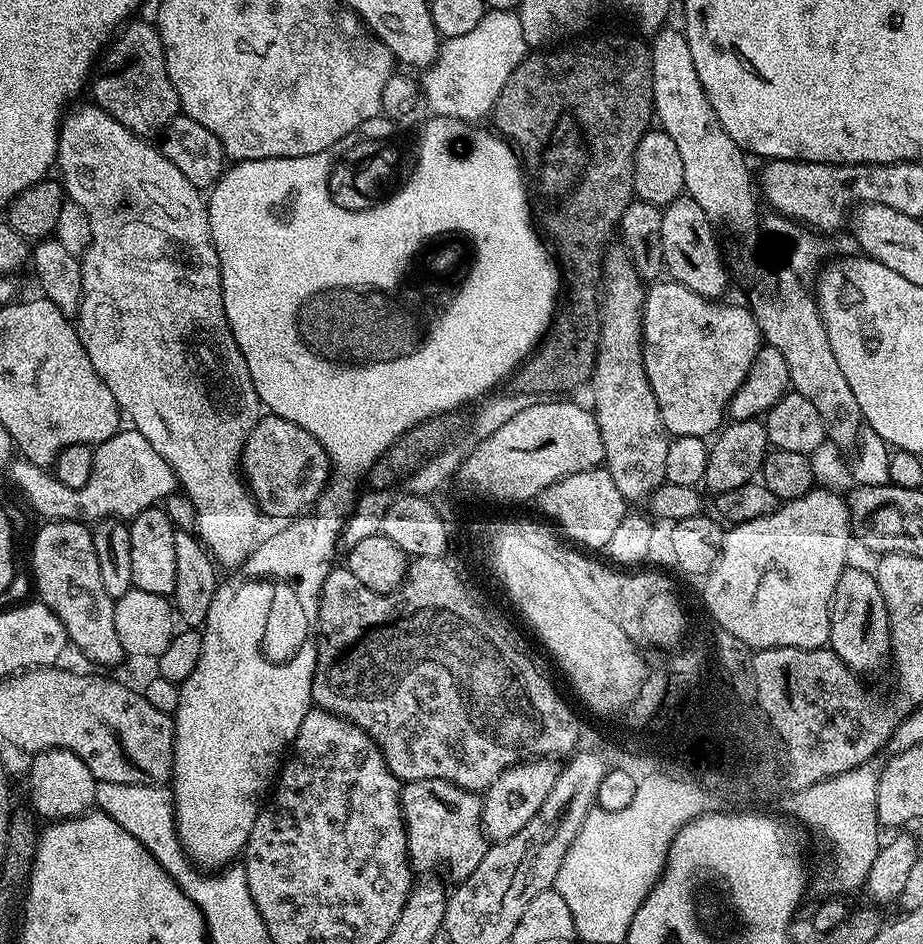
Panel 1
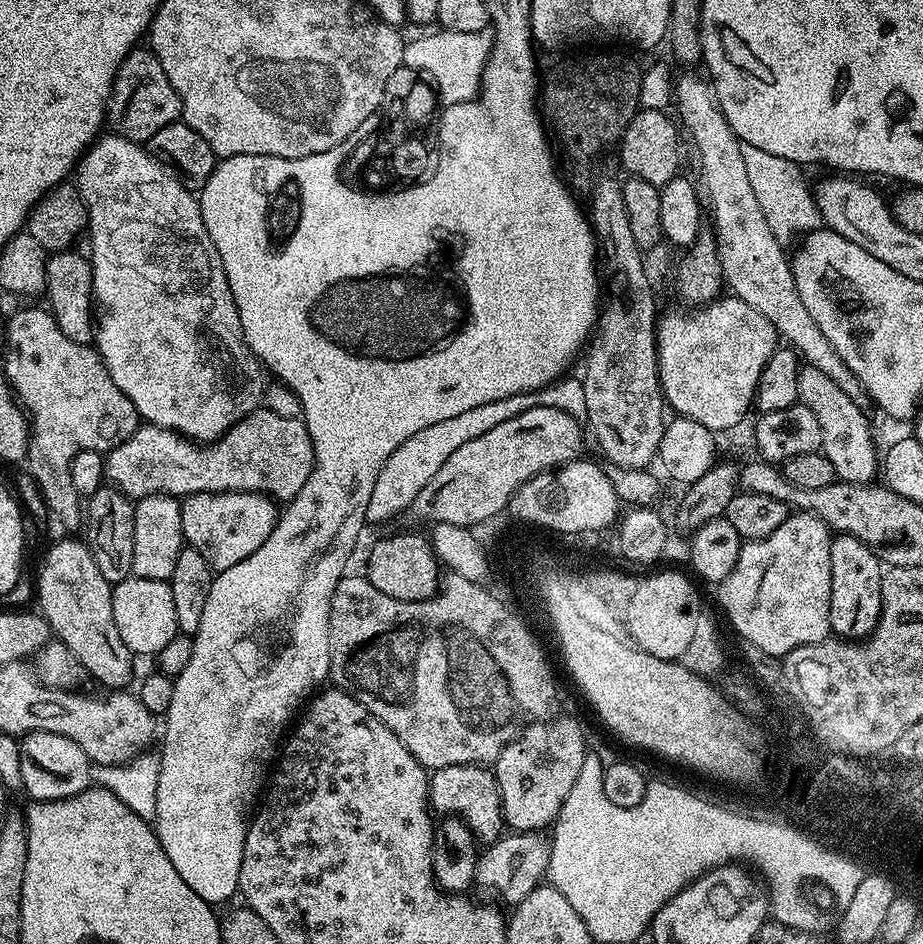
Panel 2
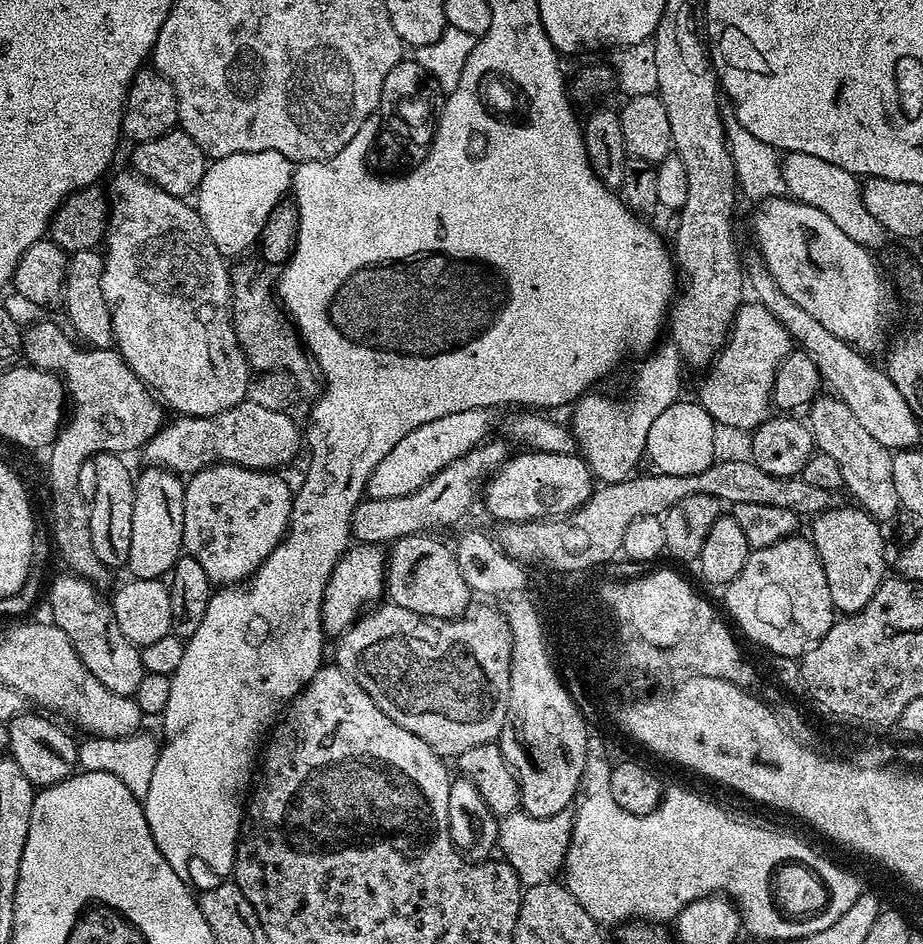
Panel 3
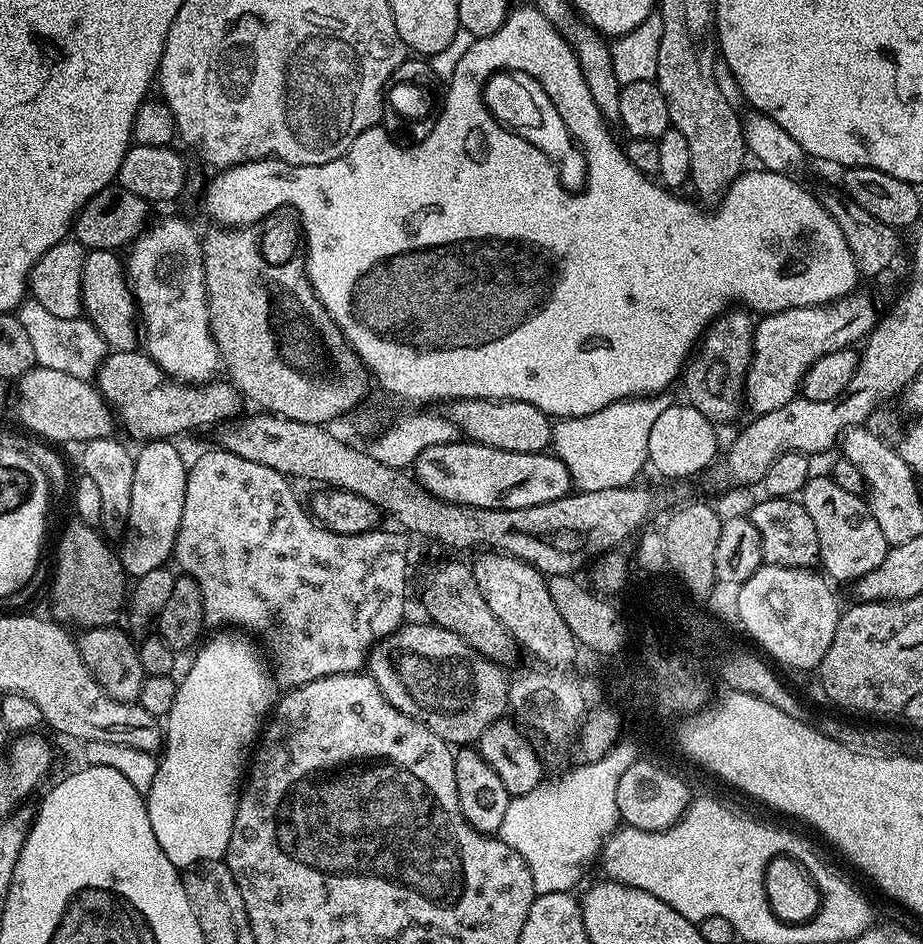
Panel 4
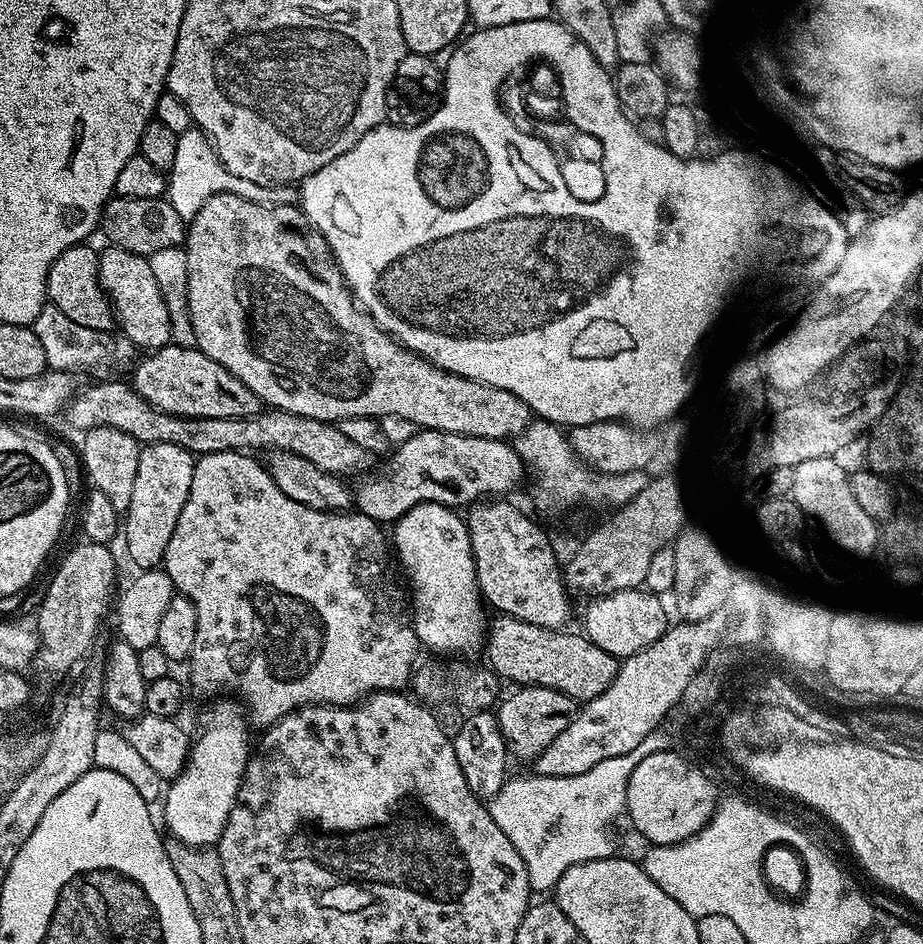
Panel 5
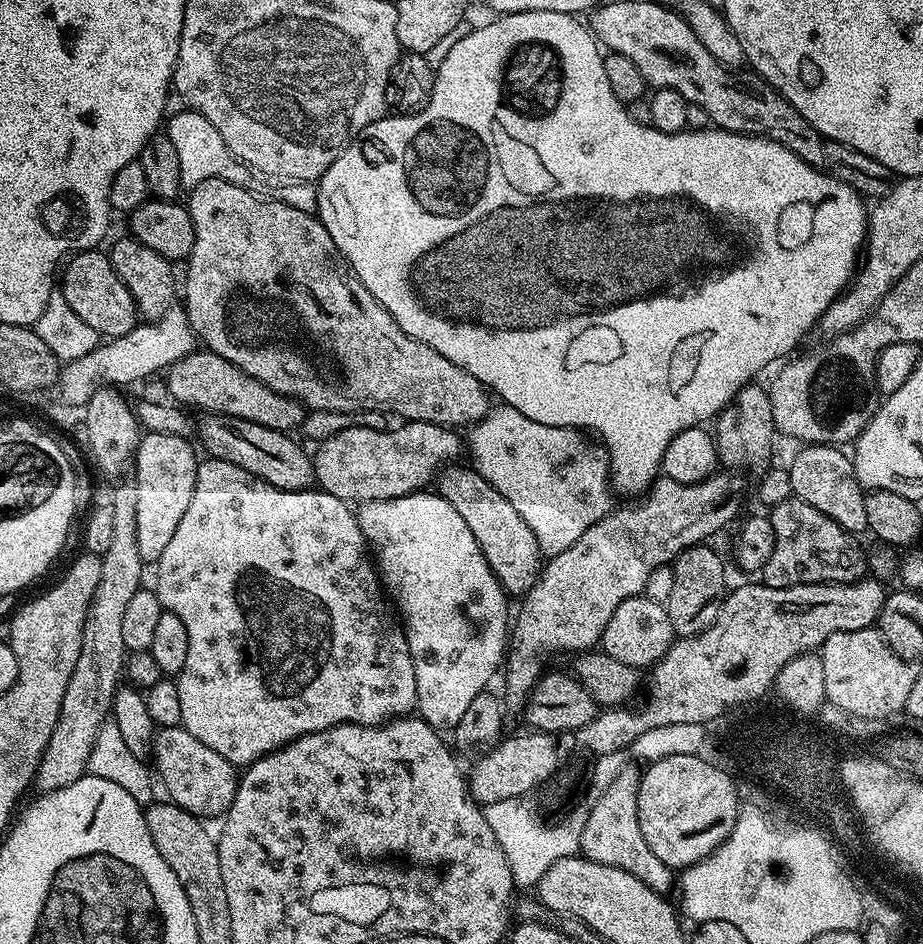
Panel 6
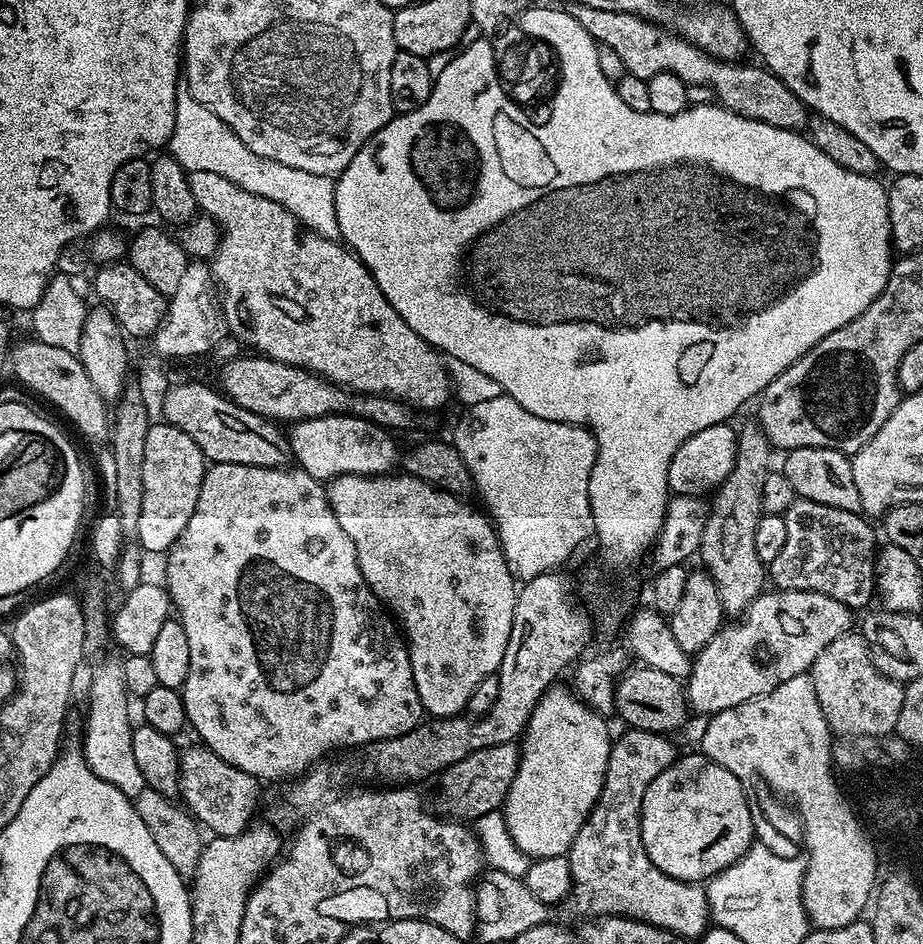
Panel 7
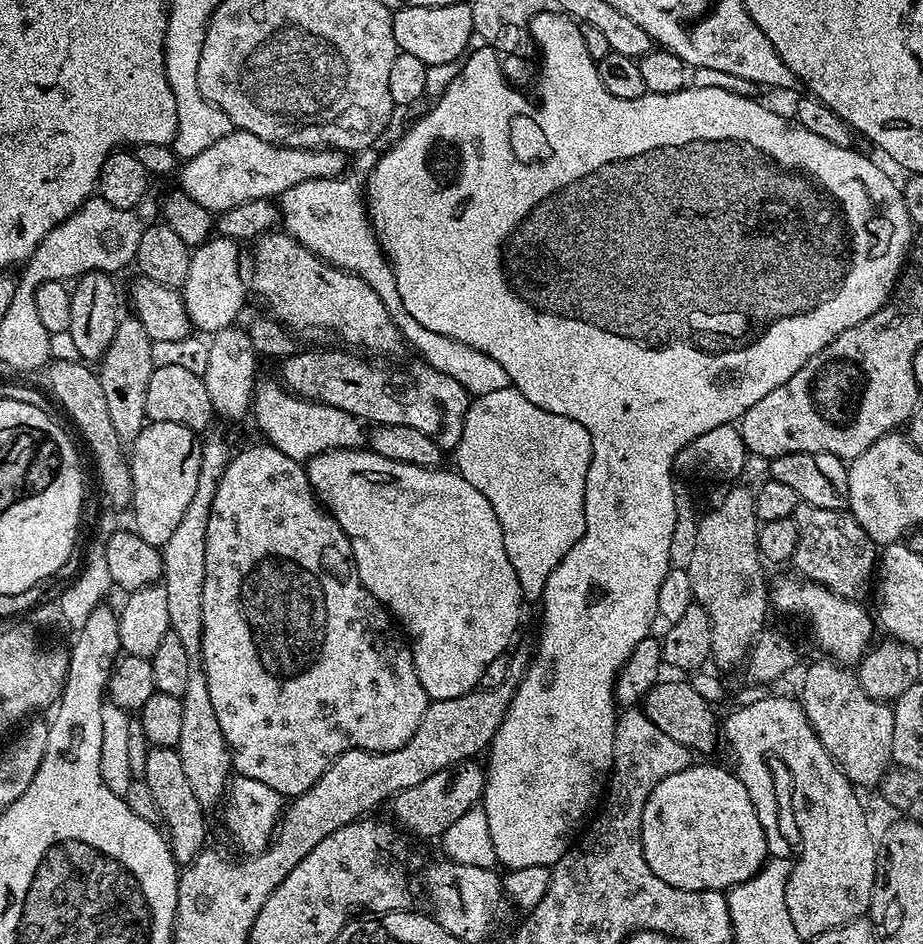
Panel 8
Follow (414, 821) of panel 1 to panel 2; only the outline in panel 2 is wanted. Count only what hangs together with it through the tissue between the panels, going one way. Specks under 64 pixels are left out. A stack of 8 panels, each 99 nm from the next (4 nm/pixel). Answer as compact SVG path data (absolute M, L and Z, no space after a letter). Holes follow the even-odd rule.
M478 764L442 766L428 777L428 803L433 813L447 814L452 818L465 820L468 829L481 845L491 846L505 831L504 811L500 787L495 771Z

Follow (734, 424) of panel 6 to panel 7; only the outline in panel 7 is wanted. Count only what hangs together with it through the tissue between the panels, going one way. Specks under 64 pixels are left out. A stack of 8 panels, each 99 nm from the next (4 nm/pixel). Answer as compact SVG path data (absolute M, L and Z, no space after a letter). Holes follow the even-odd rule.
M759 423L739 425L736 438L734 466L711 497L698 553L698 560L704 563L701 564L703 571L714 578L714 586L718 586L718 598L728 614L747 610L750 602L754 602L754 598L766 588L766 566L754 551L754 529L758 527L761 516L765 515L762 510L762 482L766 482L773 467L774 455L772 443L766 438Z

